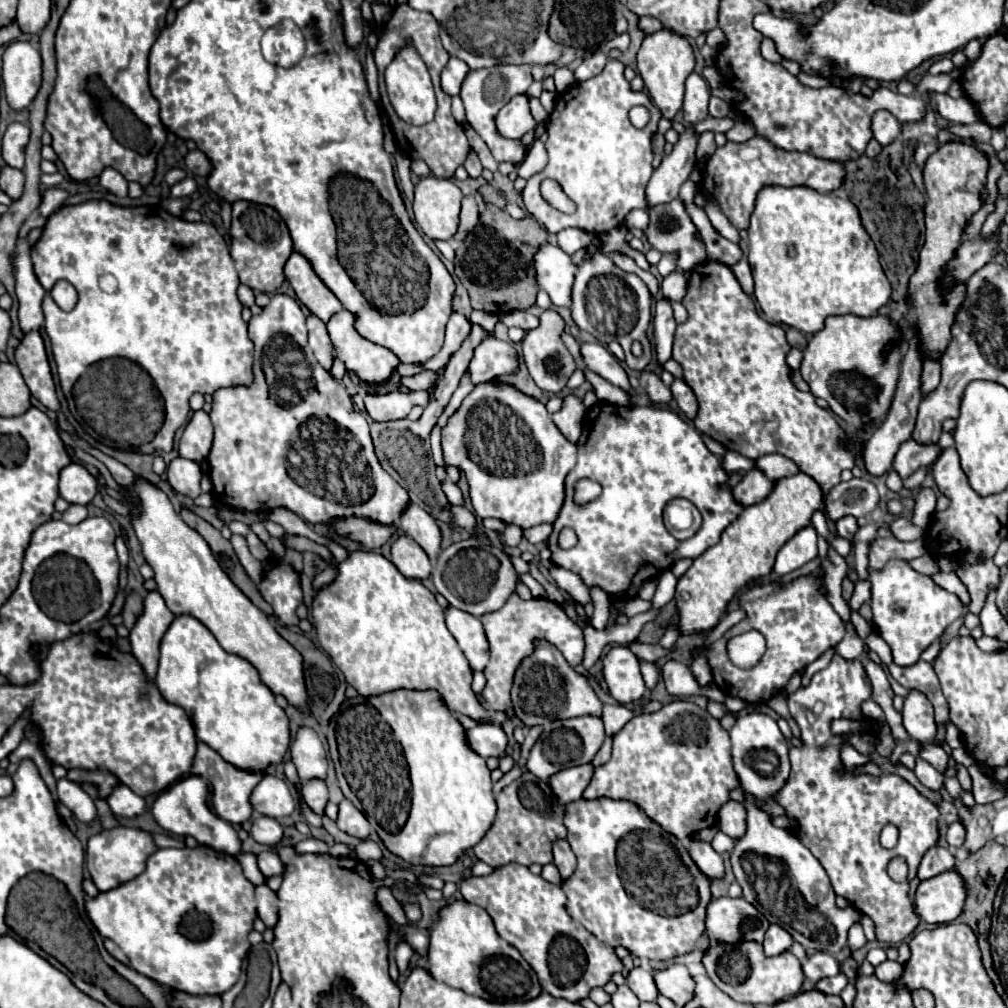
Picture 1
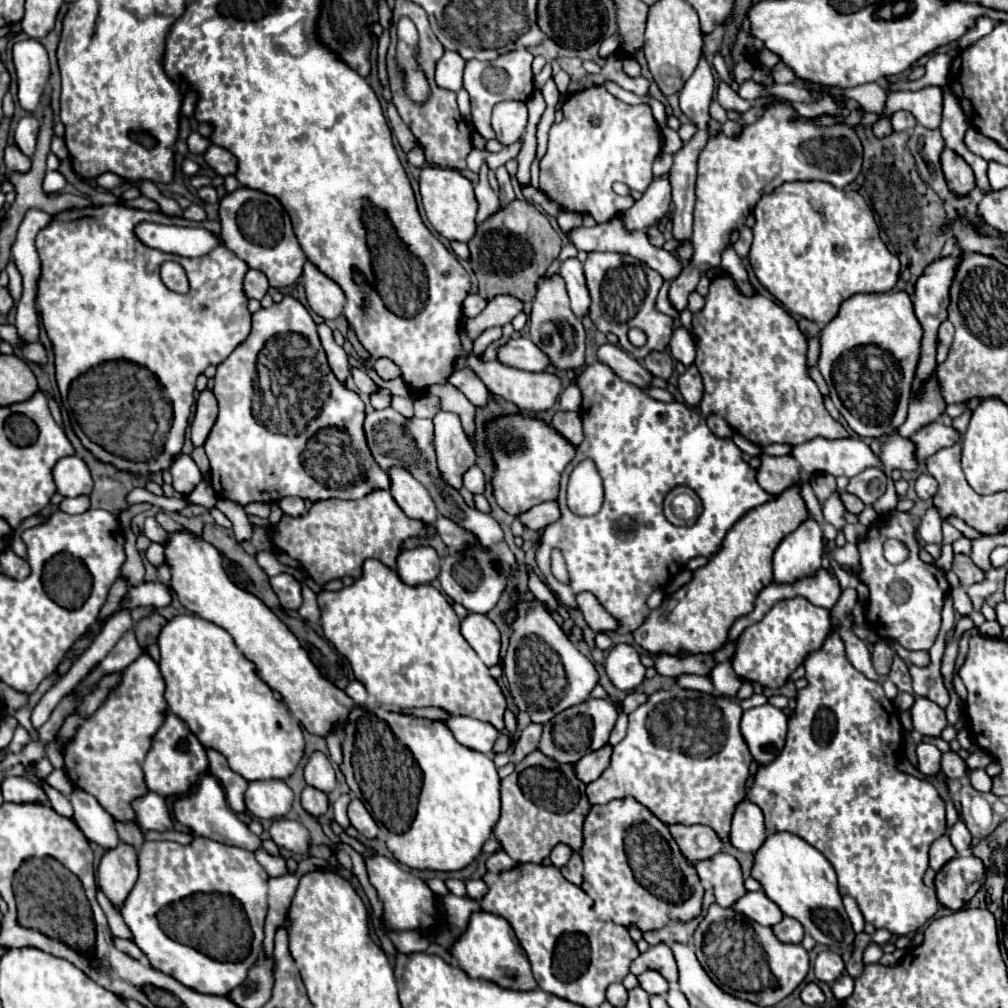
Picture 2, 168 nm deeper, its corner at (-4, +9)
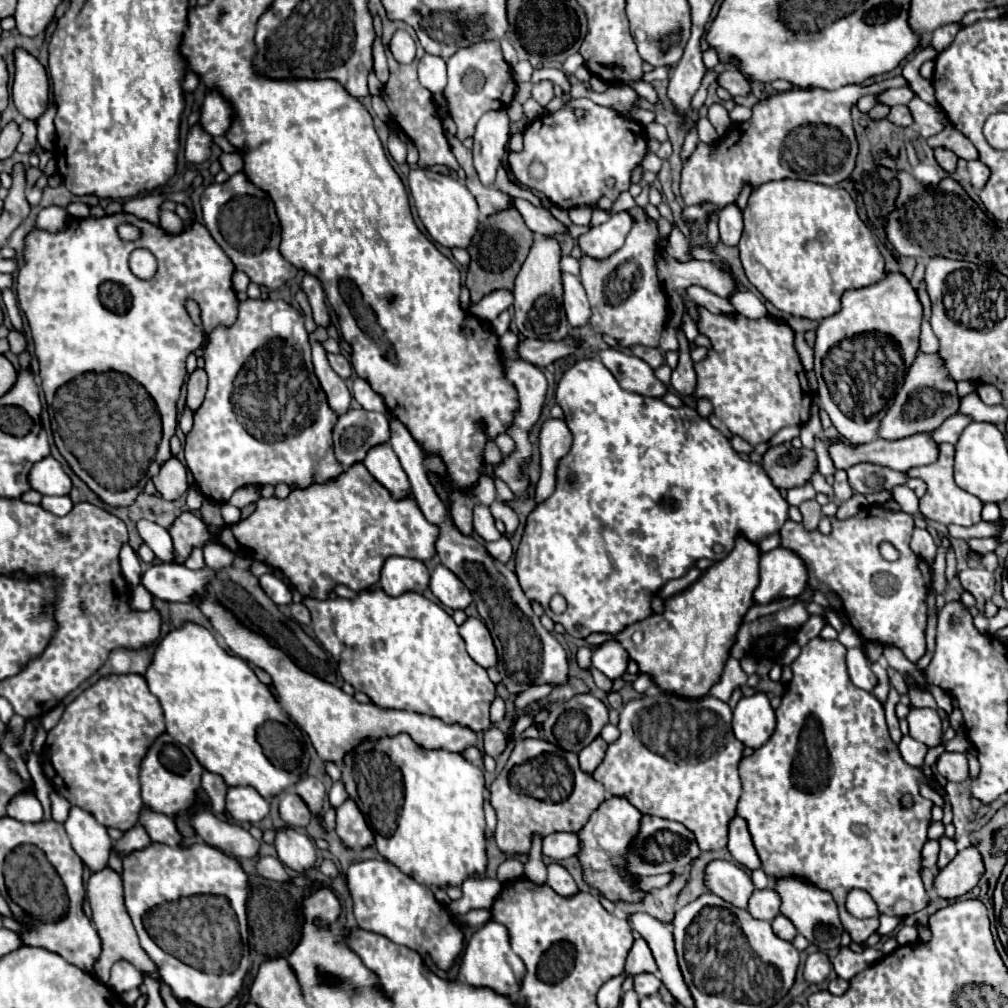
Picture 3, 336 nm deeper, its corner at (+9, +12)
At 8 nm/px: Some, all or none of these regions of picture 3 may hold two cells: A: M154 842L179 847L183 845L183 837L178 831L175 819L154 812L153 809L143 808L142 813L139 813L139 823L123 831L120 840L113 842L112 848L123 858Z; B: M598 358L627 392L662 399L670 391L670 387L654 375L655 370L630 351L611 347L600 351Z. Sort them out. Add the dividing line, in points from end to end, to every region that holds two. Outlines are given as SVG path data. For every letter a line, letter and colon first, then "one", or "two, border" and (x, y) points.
A: two, border (139, 823), (145, 828), (152, 842)
B: one

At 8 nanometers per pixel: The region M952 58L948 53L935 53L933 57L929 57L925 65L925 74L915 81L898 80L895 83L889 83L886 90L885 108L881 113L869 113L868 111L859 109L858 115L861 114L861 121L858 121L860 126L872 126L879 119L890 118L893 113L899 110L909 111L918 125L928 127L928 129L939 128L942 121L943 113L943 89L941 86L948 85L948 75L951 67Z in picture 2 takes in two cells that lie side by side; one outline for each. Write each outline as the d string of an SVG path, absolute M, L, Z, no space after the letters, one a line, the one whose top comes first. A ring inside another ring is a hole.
M935 53L925 65L925 74L915 81L898 80L887 85L888 90L917 91L927 86L948 85L948 75L952 58L948 53Z
M927 86L917 91L886 90L885 108L881 113L869 113L859 109L860 126L872 126L879 119L890 118L899 110L909 111L918 125L928 129L939 128L943 113L943 89L941 86Z

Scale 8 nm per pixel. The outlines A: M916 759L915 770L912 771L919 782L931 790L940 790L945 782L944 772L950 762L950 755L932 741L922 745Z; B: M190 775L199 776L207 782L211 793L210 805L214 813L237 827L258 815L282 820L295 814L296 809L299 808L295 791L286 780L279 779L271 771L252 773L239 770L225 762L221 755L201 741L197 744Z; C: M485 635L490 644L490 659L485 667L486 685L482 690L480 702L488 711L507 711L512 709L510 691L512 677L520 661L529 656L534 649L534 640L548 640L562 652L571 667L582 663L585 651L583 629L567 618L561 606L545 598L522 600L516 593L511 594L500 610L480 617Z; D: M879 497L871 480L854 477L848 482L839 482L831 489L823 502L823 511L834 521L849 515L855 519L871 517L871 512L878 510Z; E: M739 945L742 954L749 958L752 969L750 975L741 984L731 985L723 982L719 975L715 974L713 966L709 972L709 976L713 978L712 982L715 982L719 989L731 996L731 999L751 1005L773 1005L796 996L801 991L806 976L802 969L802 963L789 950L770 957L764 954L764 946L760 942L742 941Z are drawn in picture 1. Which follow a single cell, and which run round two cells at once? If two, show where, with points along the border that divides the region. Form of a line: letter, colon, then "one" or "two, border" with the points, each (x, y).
A: two, border (918, 757), (928, 761), (943, 774)
B: two, border (264, 773), (250, 792), (248, 799), (250, 808), (255, 815)
C: one
D: one
E: one

